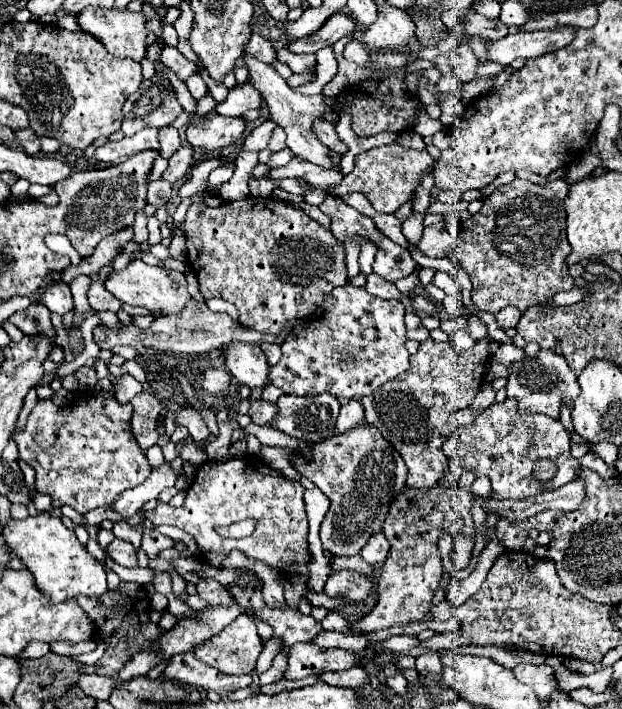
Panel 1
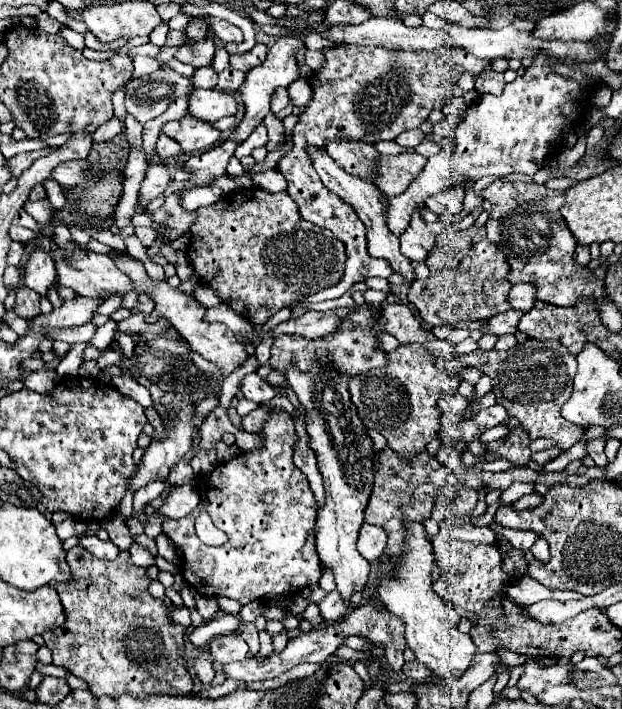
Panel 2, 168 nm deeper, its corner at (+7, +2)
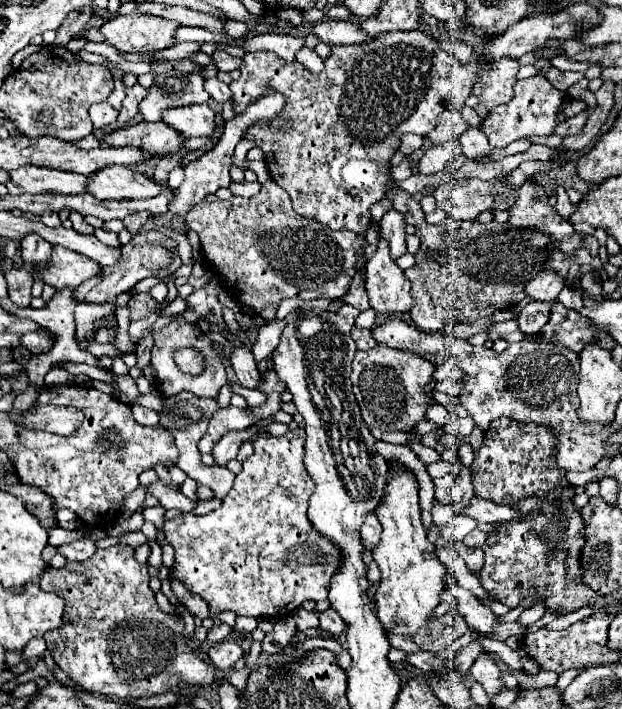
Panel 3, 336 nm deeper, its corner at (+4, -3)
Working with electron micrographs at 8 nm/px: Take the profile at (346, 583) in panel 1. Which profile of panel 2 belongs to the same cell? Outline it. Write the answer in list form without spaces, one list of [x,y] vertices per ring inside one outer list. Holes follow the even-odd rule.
[[[336,590],[330,592],[330,594],[326,594],[324,600],[318,604],[318,608],[320,608],[320,614],[322,614],[322,618],[326,622],[338,622],[348,612],[348,608],[344,608],[344,602],[340,600],[340,594]]]

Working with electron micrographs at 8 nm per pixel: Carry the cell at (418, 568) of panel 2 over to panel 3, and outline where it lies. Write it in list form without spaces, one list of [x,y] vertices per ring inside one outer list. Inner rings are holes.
[[[399,473],[385,487],[385,497],[375,511],[381,525],[381,541],[373,549],[373,559],[381,569],[377,599],[377,617],[387,633],[401,633],[413,637],[433,617],[433,609],[439,605],[439,593],[443,589],[445,569],[435,553],[435,545],[429,543],[427,531],[421,523],[421,507],[417,497],[419,485],[413,473]]]

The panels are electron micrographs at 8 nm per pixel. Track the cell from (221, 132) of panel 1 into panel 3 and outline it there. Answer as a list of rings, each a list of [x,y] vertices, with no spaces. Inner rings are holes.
[[[137,123],[133,127],[119,129],[105,137],[109,147],[135,147],[149,153],[191,153],[185,149],[185,137],[179,137],[171,125],[159,123]]]

